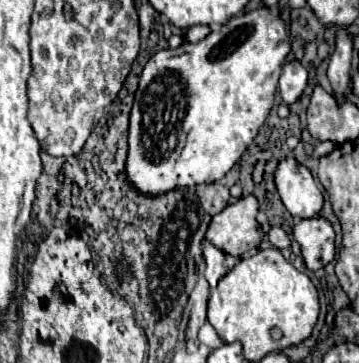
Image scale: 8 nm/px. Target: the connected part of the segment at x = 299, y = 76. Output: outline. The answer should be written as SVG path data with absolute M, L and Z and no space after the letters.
M297 60L285 64L281 78L279 78L279 94L281 94L283 102L287 106L297 102L299 96L303 94L305 86L307 86L307 70Z

